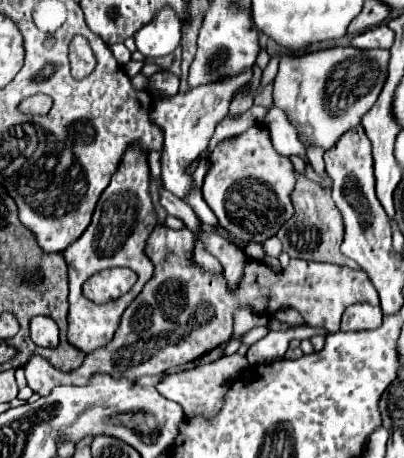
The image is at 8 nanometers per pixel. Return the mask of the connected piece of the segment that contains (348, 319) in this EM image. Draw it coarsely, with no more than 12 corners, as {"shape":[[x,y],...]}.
{"shape":[[352,304],[342,330],[374,330],[382,324],[380,306]]}

